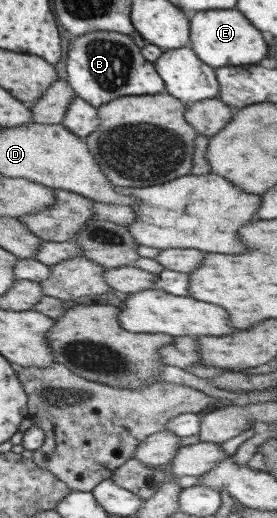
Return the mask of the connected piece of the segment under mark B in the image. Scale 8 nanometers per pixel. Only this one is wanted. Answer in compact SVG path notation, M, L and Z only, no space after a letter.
M94 31L76 37L66 51L65 81L76 96L94 108L122 96L154 95L164 89L153 63L140 55L140 48L133 45L129 36L115 32Z

